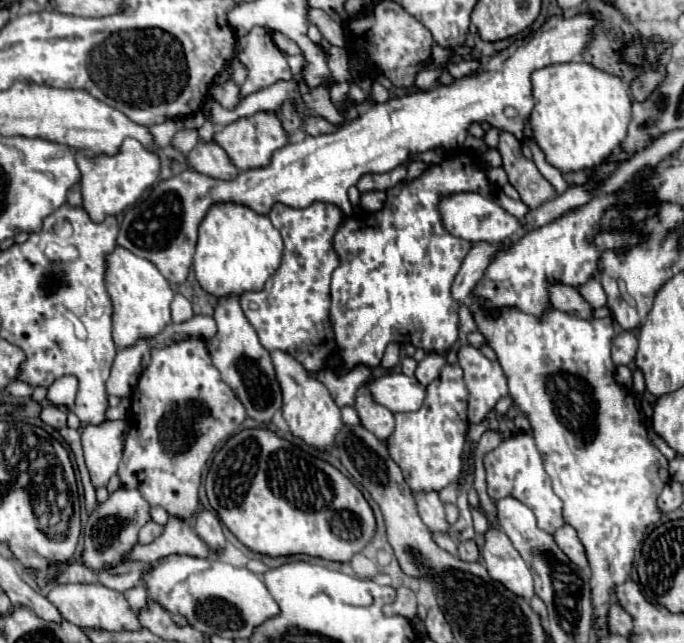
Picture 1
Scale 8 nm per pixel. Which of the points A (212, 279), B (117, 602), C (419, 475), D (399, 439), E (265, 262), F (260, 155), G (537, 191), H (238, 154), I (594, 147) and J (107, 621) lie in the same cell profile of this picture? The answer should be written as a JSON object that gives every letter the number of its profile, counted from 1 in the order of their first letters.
{"A":1,"B":2,"C":3,"D":3,"E":1,"F":4,"G":5,"H":4,"I":6,"J":2}

